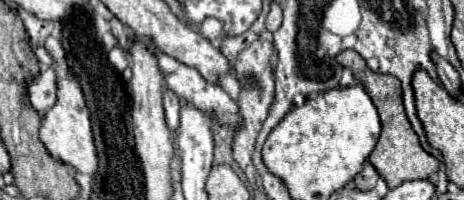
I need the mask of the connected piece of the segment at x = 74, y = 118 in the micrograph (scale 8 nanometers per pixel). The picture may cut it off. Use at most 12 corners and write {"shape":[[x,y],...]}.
{"shape":[[60,38],[44,48],[56,62],[58,102],[42,118],[50,154],[96,176],[90,112],[68,70]]}

